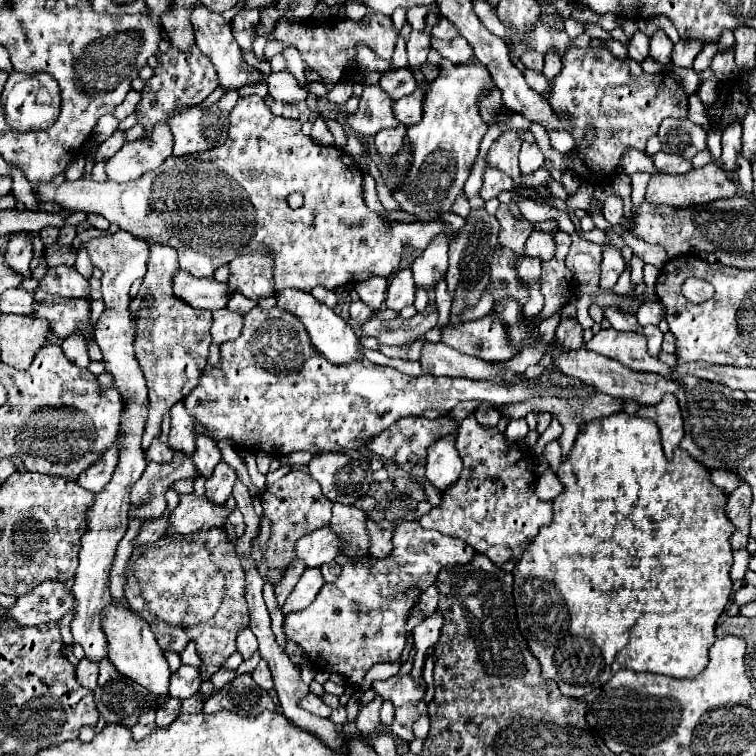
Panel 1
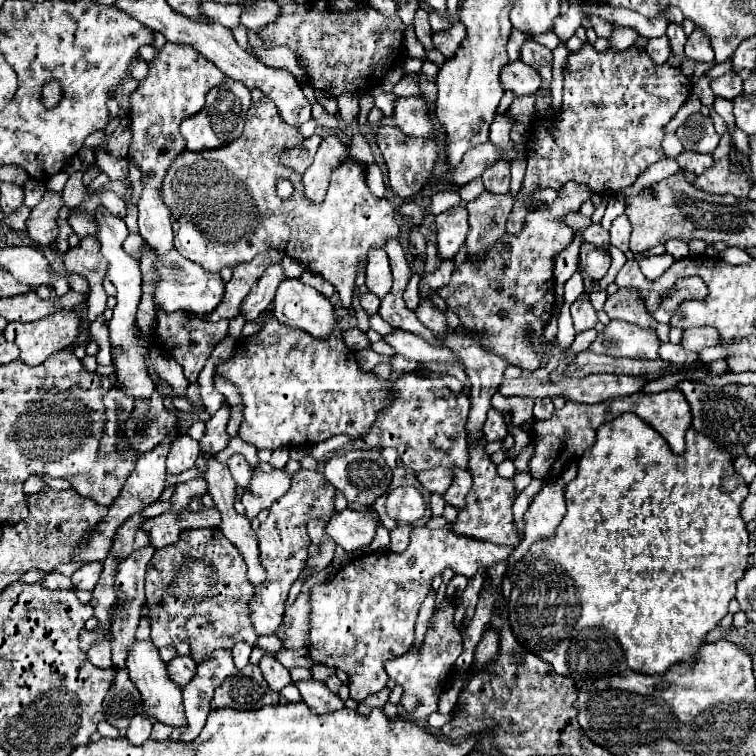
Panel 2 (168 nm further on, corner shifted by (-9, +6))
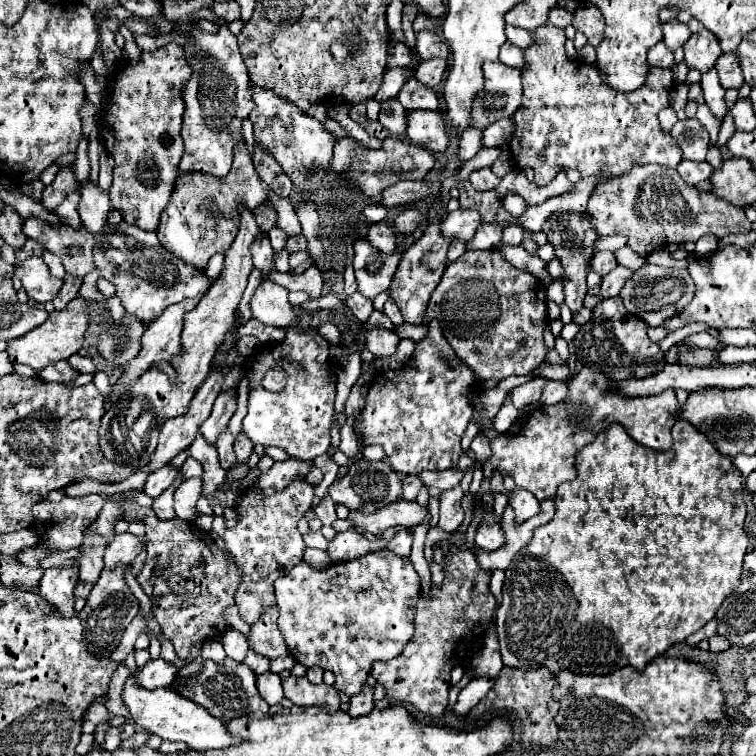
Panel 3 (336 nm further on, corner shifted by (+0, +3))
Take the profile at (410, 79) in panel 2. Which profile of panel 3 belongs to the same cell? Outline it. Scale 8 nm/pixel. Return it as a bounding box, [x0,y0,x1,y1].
[397,78,439,110]

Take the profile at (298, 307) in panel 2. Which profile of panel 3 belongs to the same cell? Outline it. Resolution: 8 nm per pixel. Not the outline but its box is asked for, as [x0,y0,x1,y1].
[249,278,297,326]

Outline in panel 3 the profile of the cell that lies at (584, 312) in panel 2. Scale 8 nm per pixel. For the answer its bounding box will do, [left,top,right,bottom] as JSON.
[543,212,599,312]

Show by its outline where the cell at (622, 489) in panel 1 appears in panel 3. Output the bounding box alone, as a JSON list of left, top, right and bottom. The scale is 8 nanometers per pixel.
[497,420,749,674]

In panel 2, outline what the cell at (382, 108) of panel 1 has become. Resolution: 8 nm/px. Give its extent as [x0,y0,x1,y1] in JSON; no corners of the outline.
[392,97,432,137]

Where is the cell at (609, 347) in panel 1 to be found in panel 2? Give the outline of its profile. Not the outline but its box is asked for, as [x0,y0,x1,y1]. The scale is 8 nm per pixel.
[590,319,660,359]

